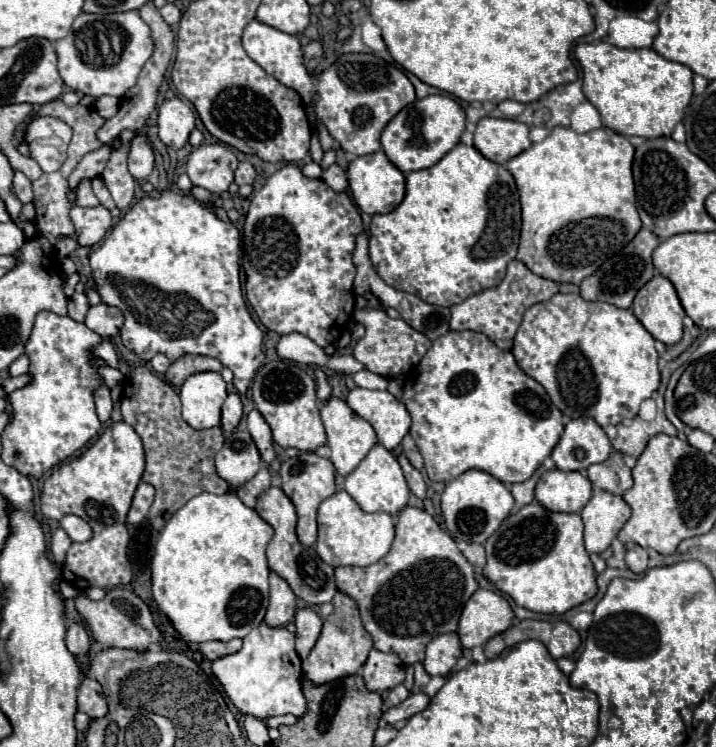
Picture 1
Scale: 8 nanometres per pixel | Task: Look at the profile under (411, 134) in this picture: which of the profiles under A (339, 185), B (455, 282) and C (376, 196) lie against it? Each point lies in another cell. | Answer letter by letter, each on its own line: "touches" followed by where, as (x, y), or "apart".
A: apart
B: touches (434, 163)
C: touches (391, 162)

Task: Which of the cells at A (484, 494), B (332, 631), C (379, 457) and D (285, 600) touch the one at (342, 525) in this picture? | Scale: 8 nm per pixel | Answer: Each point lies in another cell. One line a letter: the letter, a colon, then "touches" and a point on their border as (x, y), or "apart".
A: apart
B: apart
C: touches (361, 507)
D: apart

